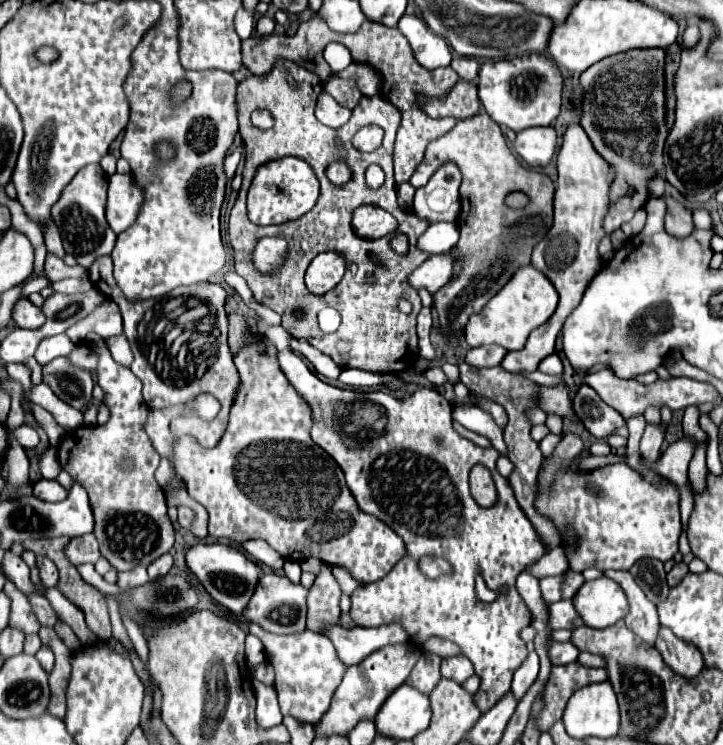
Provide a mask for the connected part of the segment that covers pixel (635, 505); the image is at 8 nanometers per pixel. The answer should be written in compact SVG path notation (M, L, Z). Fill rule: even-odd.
M681 437L679 441L675 441L675 443L671 443L661 455L659 455L659 459L655 461L655 463L647 463L647 461L641 461L645 467L649 467L649 469L655 469L659 475L665 475L665 477L661 477L661 481L659 483L651 483L651 481L647 481L639 471L635 471L635 469L631 469L627 463L615 463L615 465L605 465L605 467L599 467L599 469L593 469L593 471L581 471L577 465L579 465L579 461L583 459L583 457L589 457L591 453L587 451L587 449L583 449L575 459L571 459L567 465L563 465L559 471L557 471L557 475L553 477L553 481L551 481L551 489L547 491L543 485L541 485L541 472L543 471L543 467L545 467L545 463L547 463L547 459L543 461L543 465L541 465L541 470L539 472L539 477L537 477L537 489L535 489L535 509L537 509L537 513L541 513L543 517L547 517L549 521L553 521L553 525L557 527L557 531L559 531L559 535L561 535L561 545L565 543L565 533L567 531L573 531L575 535L577 535L577 541L575 541L575 547L563 547L565 549L565 555L567 555L567 561L569 561L569 569L573 569L573 571L585 571L587 567L597 567L597 569L601 569L601 571L607 571L607 569L631 569L631 565L637 561L637 559L641 559L641 557L655 557L655 559L659 559L659 561L669 561L669 559L673 559L673 555L677 553L677 551L681 551L681 555L687 555L687 553L691 553L691 547L689 547L689 543L687 543L687 535L685 535L685 529L687 529L687 519L689 519L689 515L691 515L691 511L693 511L693 497L691 497L691 493L689 493L689 489L687 489L687 465L689 465L689 461L691 461L691 457L693 457L693 449L695 449L695 443L693 443L693 439L691 437Z

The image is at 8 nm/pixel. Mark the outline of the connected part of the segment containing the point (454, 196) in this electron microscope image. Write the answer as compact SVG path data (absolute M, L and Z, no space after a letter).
M453 161L443 163L429 183L415 193L413 211L429 223L457 221L461 209L459 194L461 171Z

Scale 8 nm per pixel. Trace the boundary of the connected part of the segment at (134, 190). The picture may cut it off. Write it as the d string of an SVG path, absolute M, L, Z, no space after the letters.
M131 174L115 175L109 179L106 220L115 233L125 231L137 219L143 193Z

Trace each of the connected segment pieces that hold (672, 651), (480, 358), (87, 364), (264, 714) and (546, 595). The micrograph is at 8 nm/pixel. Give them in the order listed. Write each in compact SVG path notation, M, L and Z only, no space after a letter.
M659 627L659 633L657 633L657 641L655 641L655 647L657 651L663 655L665 663L675 671L675 673L681 673L685 677L695 677L705 661L703 661L703 655L701 651L693 645L693 643L687 643L679 637L675 637L673 633L669 633L667 627Z
M485 345L485 347L475 347L469 349L469 353L465 355L465 363L477 369L483 367L497 367L501 363L501 359L505 357L505 349L501 349L499 345Z
M75 345L73 353L69 353L69 359L77 367L83 367L87 371L95 371L97 369L97 355L87 345Z
M253 681L253 689L255 689L255 697L257 697L257 723L265 729L279 725L283 715L279 711L275 689L261 681Z
M563 577L541 579L541 593L543 593L543 599L545 599L547 605L551 605L551 603L561 599L561 579Z

